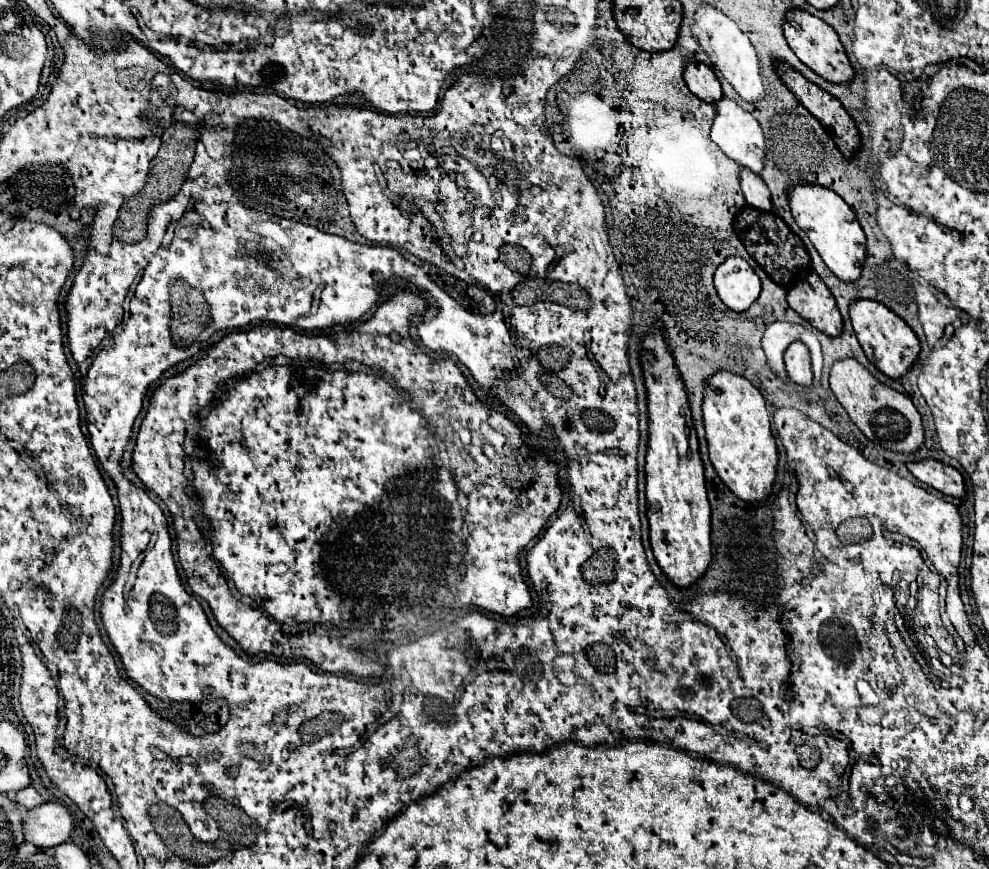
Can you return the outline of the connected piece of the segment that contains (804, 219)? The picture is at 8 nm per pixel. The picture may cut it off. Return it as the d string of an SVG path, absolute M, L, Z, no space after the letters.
M797 185L789 189L789 207L797 225L807 233L825 265L843 281L857 281L861 275L861 263L865 261L865 233L855 219L851 207L827 187L821 185Z

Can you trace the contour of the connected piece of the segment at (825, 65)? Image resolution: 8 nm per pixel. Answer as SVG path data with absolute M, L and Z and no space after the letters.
M791 9L785 15L783 23L783 35L791 47L791 51L817 75L831 83L849 83L853 79L853 67L843 51L843 45L837 37L837 33L819 17L813 17L805 9Z

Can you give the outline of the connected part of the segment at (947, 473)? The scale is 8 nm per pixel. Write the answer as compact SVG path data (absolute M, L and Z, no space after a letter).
M923 459L923 461L911 461L907 463L907 469L923 483L931 485L933 489L951 495L955 499L963 499L965 497L965 485L963 485L963 477L957 469L935 461L935 459Z

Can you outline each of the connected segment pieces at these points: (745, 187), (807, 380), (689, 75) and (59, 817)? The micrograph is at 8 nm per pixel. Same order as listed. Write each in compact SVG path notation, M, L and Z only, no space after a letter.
M741 169L739 171L739 183L741 183L741 191L745 195L745 201L751 207L761 209L761 211L771 211L773 209L769 189L765 187L765 181L761 179L761 175L753 175L753 171Z
M793 341L787 351L785 351L785 367L787 375L793 383L809 387L813 383L813 373L811 373L811 357L809 349L801 341Z
M687 63L683 71L683 79L691 89L691 93L707 103L717 103L723 97L719 79L715 77L713 69L705 63Z
M43 803L29 809L21 825L25 841L41 849L65 843L73 831L73 819L61 803Z

